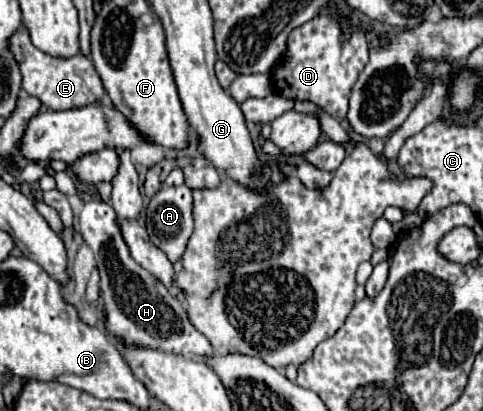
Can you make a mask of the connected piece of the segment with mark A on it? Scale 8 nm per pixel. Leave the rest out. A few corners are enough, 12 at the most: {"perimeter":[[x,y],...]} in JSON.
{"perimeter":[[163,187],[147,207],[149,239],[171,263],[193,233],[191,189]]}

